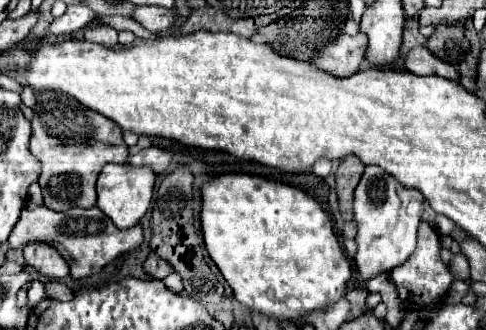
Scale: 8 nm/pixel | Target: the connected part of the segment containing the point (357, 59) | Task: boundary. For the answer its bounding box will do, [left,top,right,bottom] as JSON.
[315,33,367,77]

